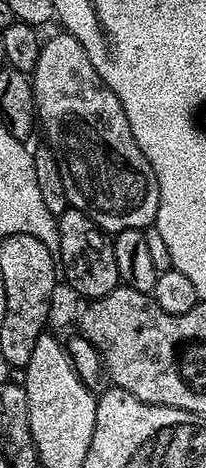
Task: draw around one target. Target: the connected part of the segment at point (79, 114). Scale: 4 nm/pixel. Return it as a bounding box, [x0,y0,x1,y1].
[31,34,159,233]

